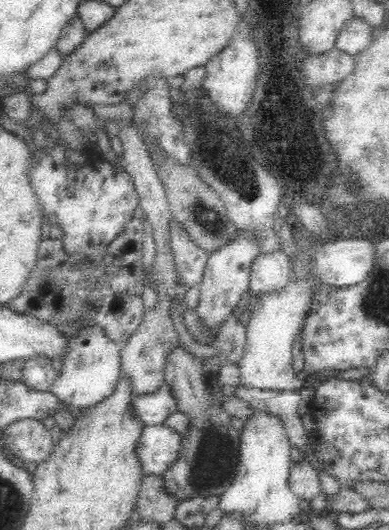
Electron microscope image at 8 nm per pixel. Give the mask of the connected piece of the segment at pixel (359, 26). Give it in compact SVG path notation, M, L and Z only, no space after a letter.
M351 17L339 32L336 48L351 54L365 51L372 42L373 34L371 26L361 17Z

